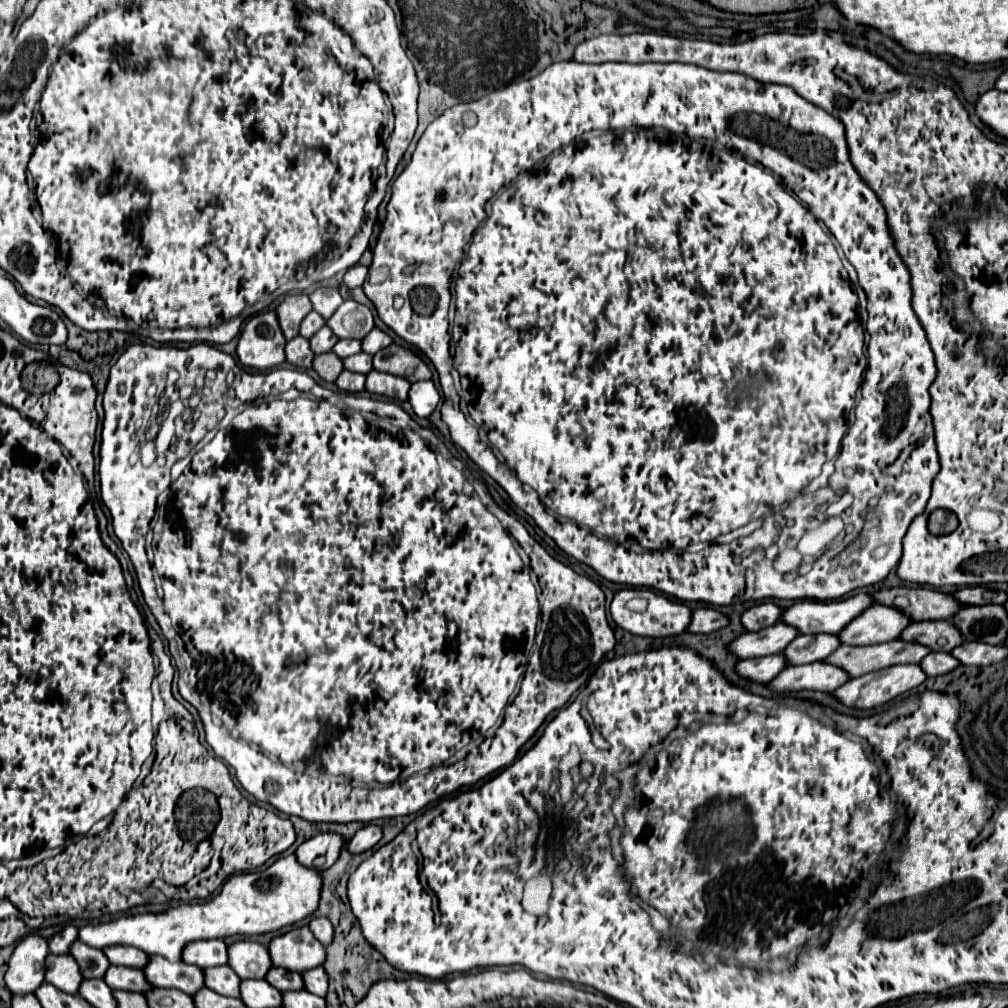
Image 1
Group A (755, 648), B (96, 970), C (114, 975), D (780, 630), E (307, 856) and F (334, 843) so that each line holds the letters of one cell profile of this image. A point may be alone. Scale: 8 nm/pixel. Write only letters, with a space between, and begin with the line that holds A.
A D
B
C
E F

